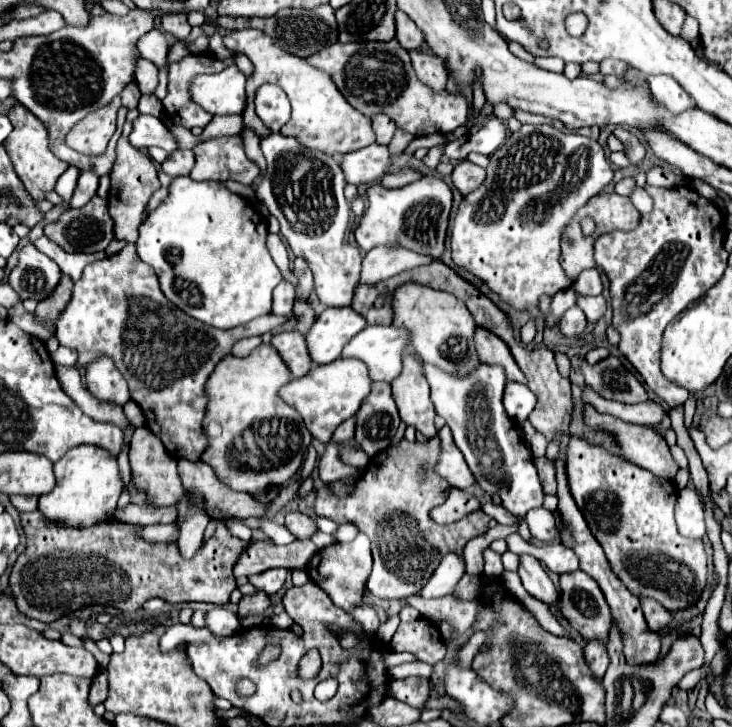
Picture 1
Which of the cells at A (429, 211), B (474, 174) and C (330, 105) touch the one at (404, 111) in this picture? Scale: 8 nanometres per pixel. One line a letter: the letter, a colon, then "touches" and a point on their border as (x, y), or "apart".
A: apart
B: apart
C: touches (338, 90)

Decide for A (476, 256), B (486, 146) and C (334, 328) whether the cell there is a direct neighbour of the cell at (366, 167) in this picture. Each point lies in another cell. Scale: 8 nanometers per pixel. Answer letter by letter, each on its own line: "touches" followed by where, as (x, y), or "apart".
A: apart
B: apart
C: apart

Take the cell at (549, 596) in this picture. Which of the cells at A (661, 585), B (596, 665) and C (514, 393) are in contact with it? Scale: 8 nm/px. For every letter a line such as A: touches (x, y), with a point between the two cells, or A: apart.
A: apart
B: apart
C: apart

